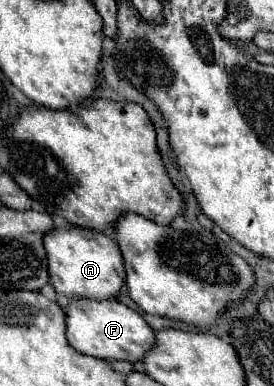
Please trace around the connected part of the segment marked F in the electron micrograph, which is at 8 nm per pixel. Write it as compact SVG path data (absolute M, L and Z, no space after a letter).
M78 299L72 301L66 311L66 337L74 349L86 353L96 359L114 359L114 361L142 361L148 351L156 345L154 329L144 321L140 313L126 307L120 301L92 301L92 299Z

